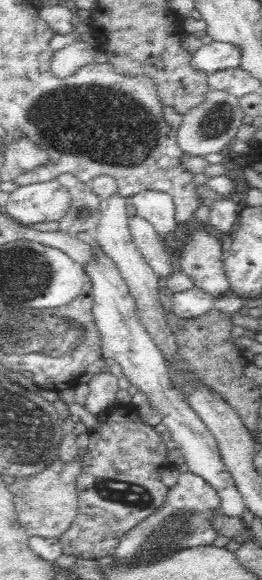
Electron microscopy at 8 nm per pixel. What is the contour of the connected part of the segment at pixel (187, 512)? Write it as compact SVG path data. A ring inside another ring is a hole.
M189 471L181 473L176 485L168 488L162 507L126 532L108 559L116 564L145 564L185 548L213 545L213 539L217 536L213 518L222 514L220 504L217 491L205 479Z

